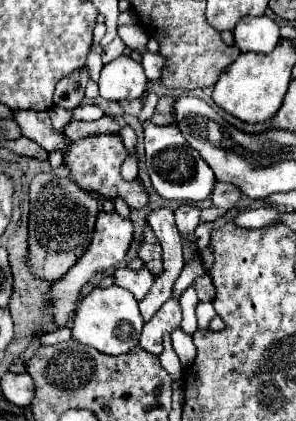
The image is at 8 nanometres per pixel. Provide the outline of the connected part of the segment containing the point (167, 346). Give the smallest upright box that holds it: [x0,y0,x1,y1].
[159,335,183,381]

